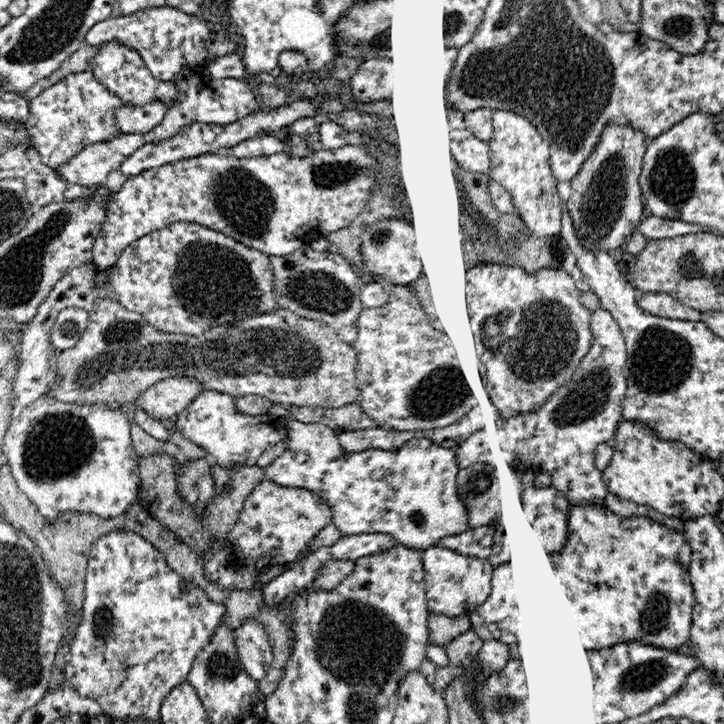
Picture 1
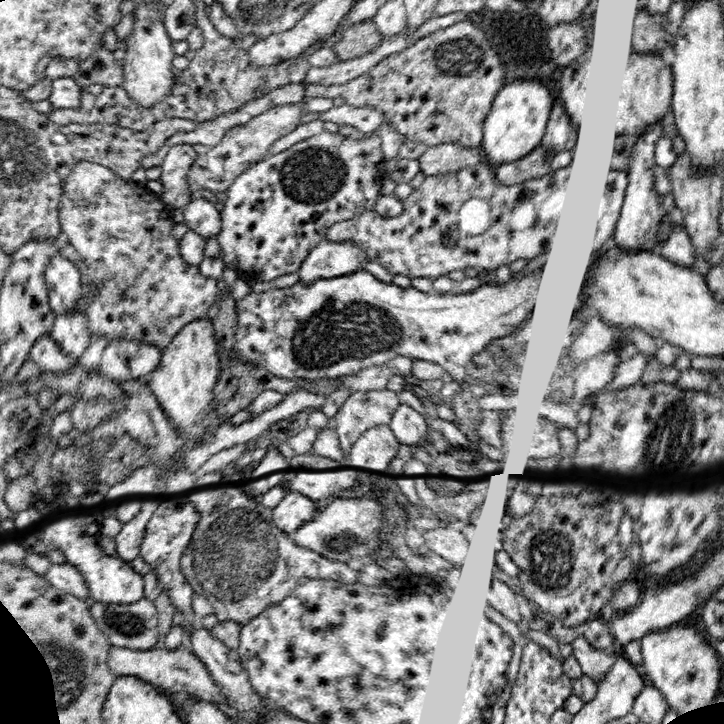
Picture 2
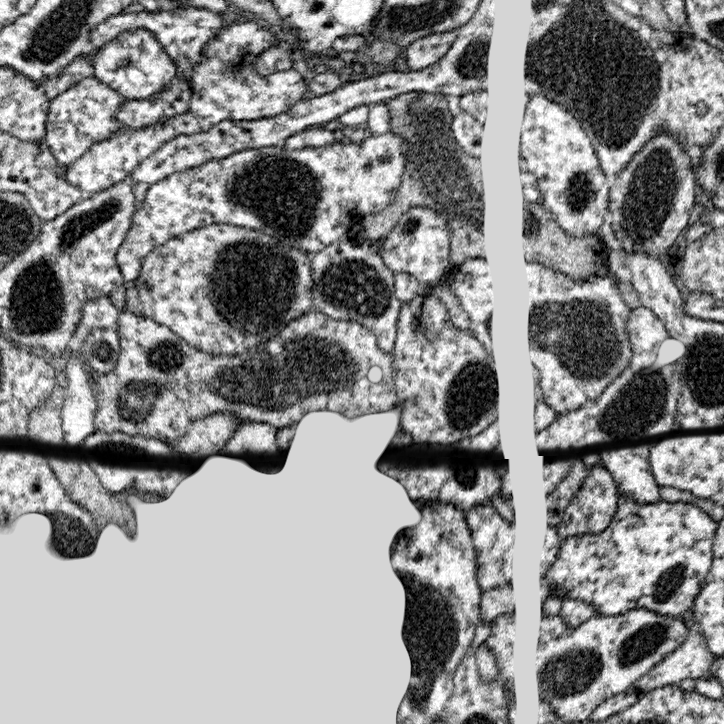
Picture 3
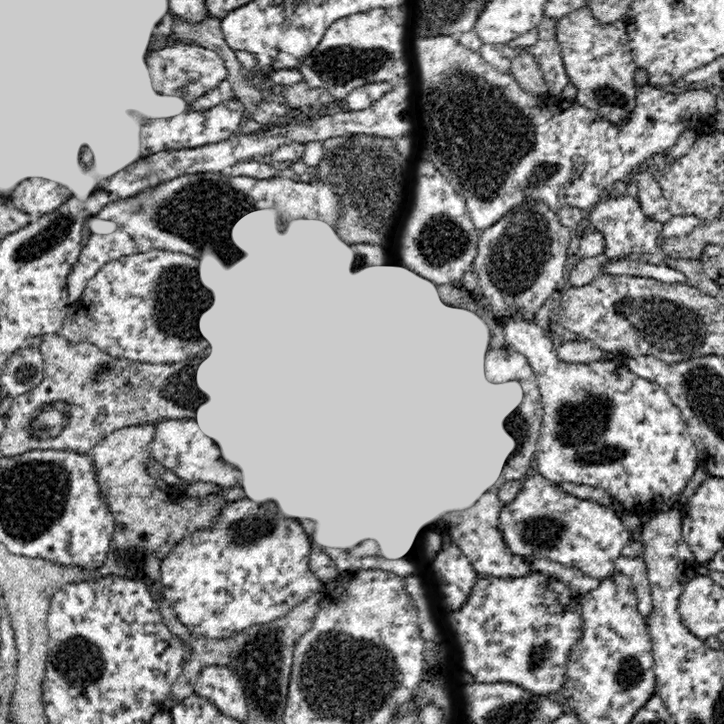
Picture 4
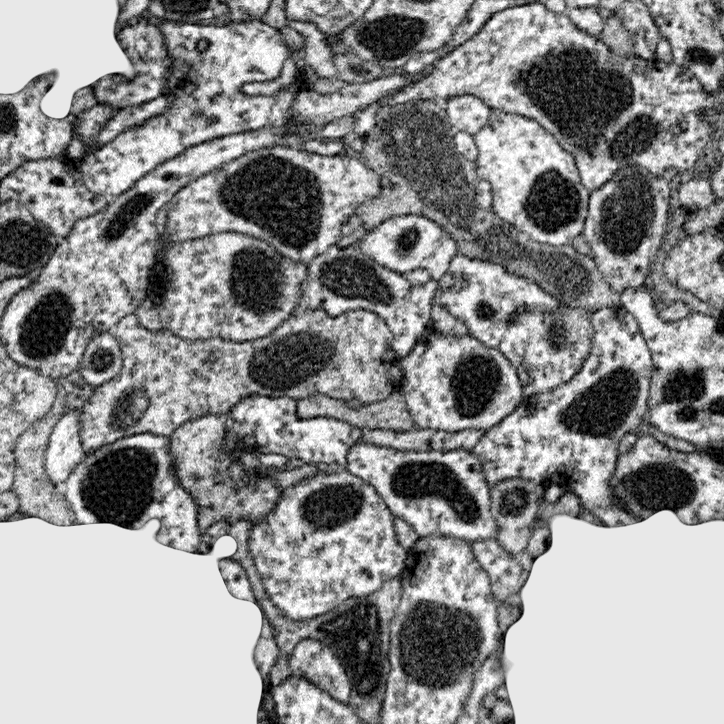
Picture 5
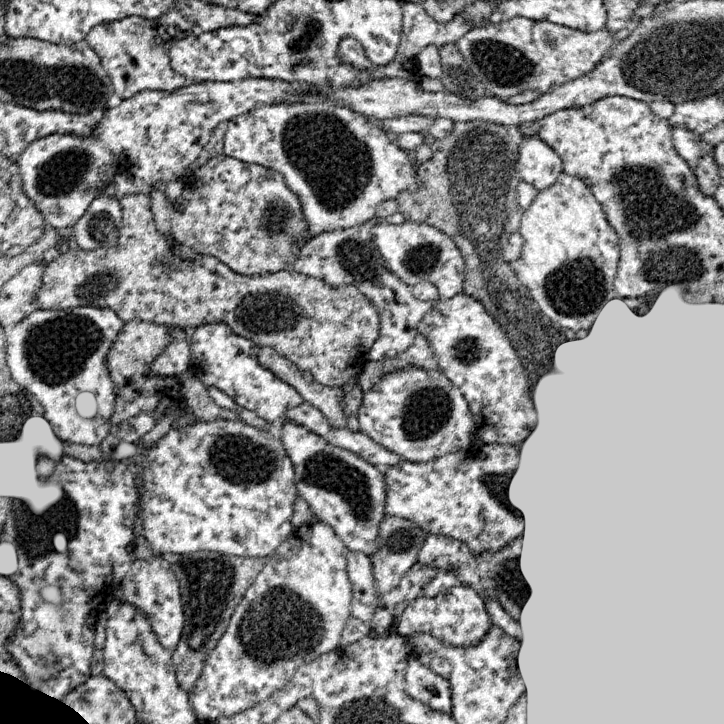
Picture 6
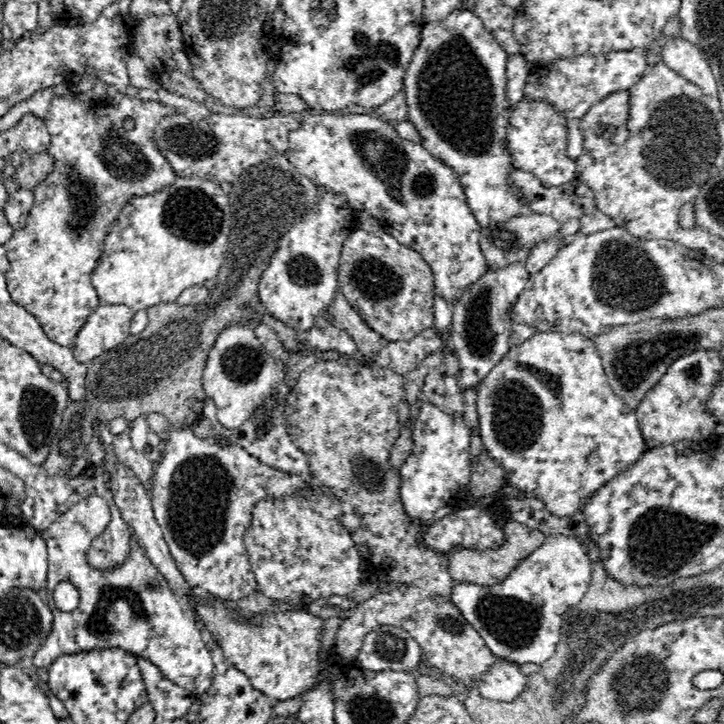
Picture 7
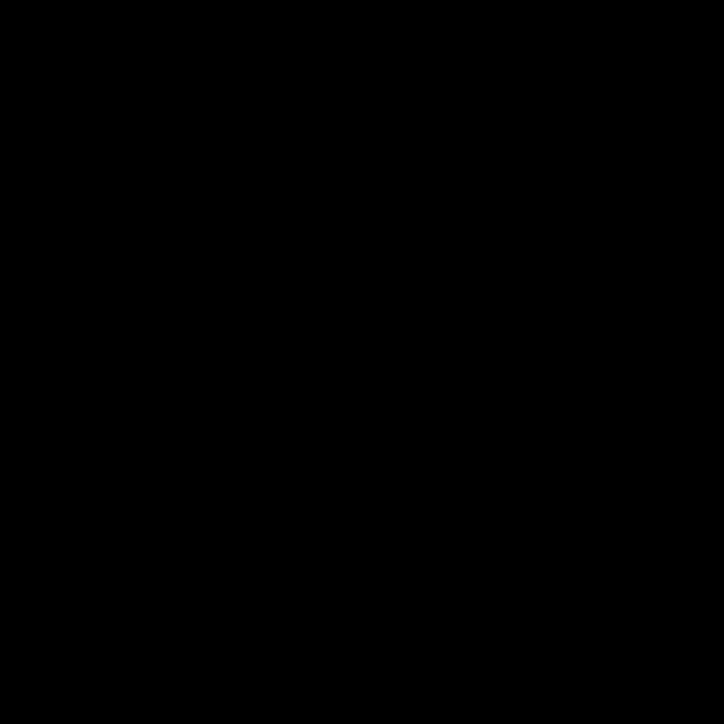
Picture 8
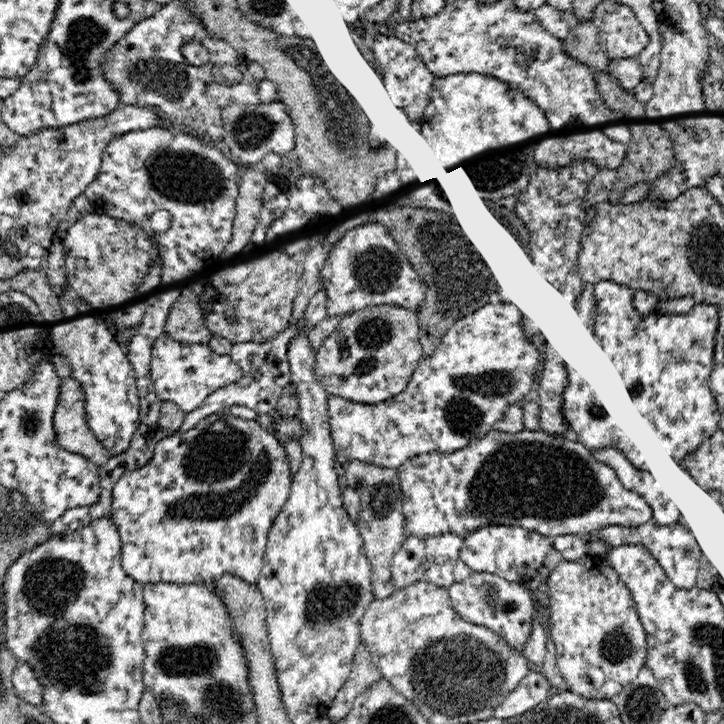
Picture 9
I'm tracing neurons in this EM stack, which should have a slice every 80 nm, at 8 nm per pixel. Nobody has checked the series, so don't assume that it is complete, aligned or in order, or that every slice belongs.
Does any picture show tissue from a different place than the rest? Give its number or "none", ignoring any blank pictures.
2

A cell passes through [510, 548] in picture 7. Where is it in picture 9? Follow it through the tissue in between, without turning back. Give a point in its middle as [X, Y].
[71, 423]

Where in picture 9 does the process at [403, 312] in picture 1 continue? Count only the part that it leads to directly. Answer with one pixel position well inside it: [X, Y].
[369, 358]

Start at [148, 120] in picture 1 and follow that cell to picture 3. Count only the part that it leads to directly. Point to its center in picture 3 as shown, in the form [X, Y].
[134, 114]

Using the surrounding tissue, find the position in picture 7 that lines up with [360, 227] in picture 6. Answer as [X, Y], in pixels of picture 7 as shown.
[237, 435]

